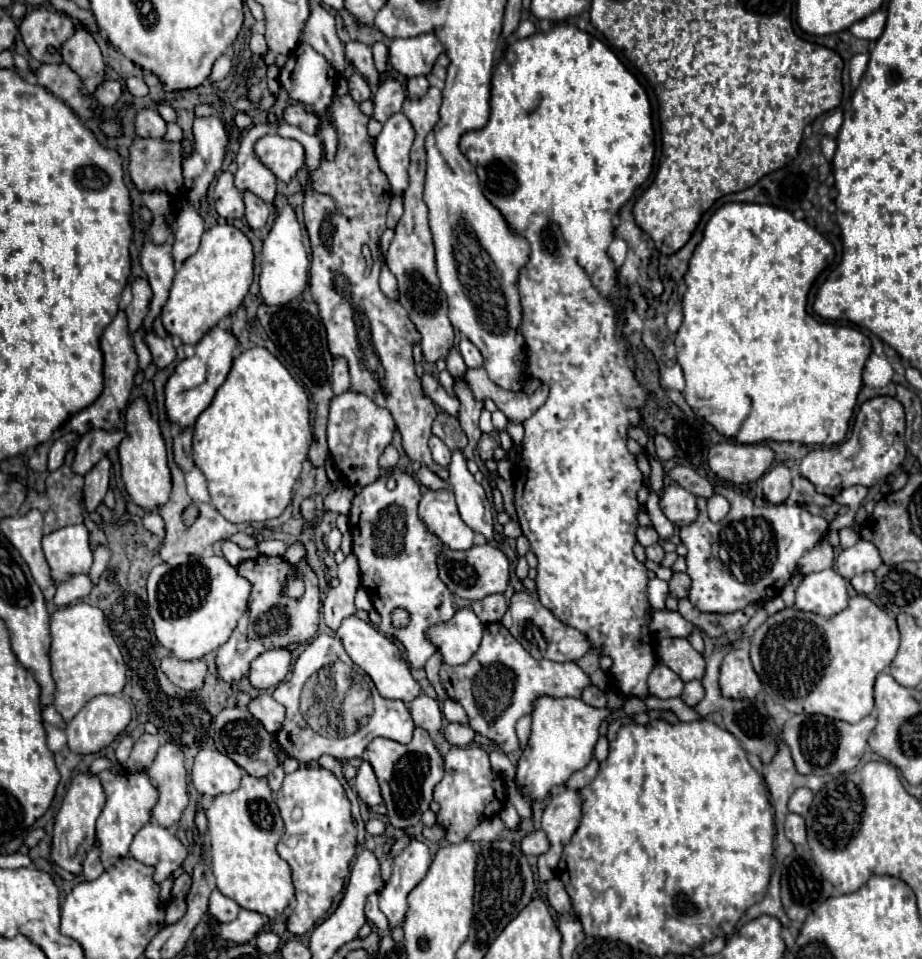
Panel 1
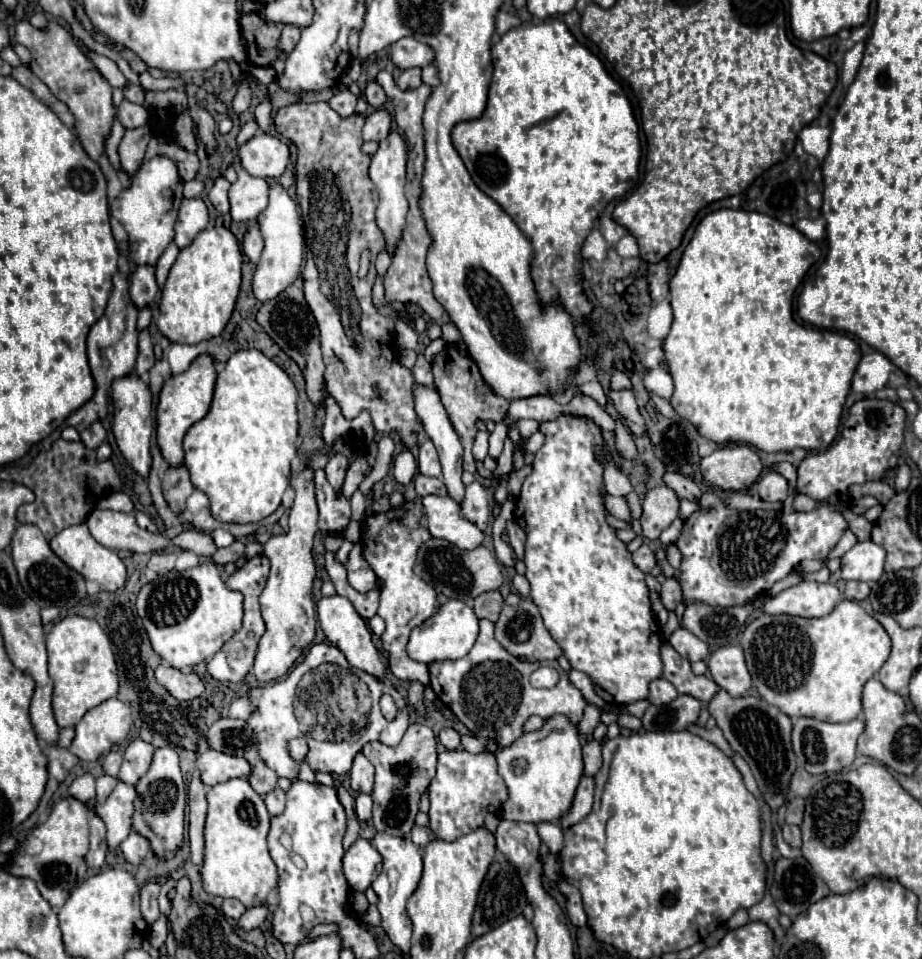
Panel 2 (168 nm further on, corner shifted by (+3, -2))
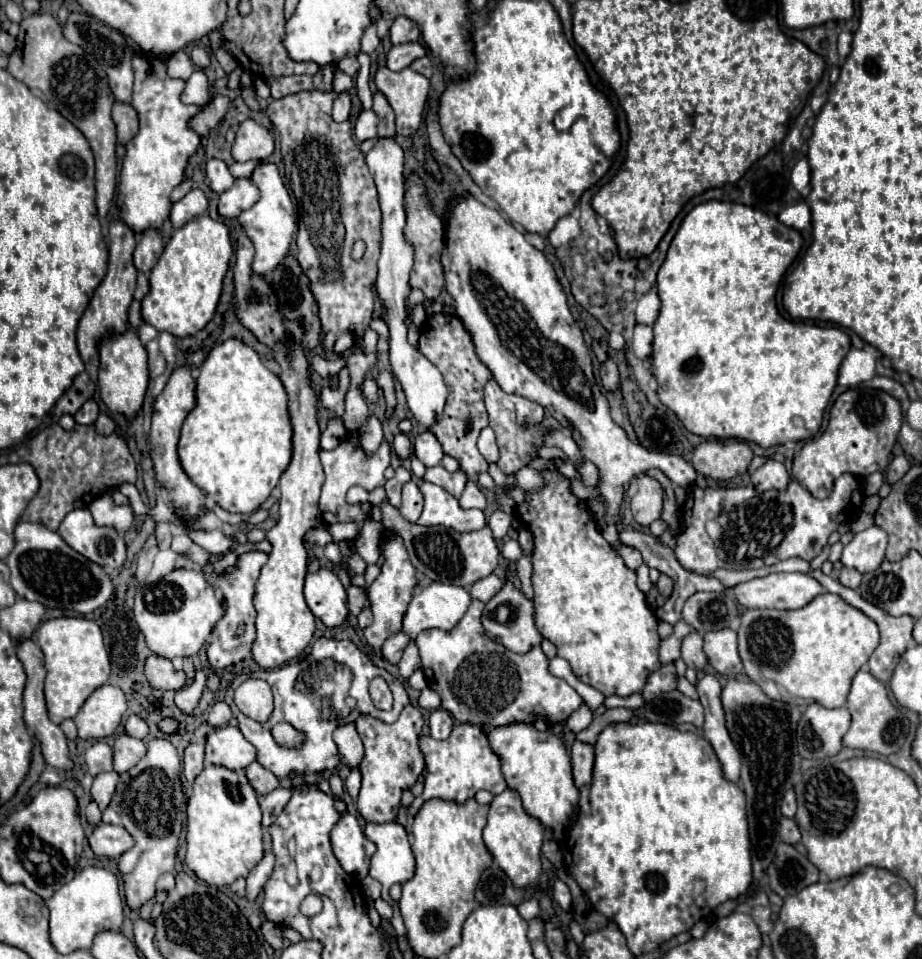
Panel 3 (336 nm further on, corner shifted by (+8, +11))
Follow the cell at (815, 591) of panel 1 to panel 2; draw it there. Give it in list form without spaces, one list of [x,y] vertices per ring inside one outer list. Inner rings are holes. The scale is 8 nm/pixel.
[[[803,580],[799,582],[797,586],[791,586],[783,592],[779,592],[777,596],[773,596],[765,606],[763,606],[763,612],[765,614],[789,614],[789,616],[803,616],[803,618],[821,618],[821,616],[827,616],[841,600],[841,592],[835,584],[831,582],[815,582],[815,580]]]

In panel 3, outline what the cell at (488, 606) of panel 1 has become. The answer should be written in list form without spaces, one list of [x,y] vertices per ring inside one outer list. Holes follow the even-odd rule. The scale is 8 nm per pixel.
[[[492,573],[492,575],[476,581],[476,583],[470,587],[470,595],[472,595],[474,599],[480,599],[482,603],[488,603],[488,601],[502,589],[502,585],[504,585],[504,583]]]

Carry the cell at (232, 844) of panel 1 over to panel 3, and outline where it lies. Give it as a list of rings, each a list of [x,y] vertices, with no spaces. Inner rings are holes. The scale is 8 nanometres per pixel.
[[[206,765],[192,783],[192,793],[186,803],[186,815],[186,865],[208,885],[232,885],[236,877],[248,877],[248,873],[264,857],[260,825],[262,811],[256,793],[244,773],[236,773],[218,765]]]

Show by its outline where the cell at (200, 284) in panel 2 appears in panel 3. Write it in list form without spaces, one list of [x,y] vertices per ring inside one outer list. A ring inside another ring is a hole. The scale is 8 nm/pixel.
[[[208,215],[194,217],[174,231],[166,241],[164,253],[150,271],[150,291],[142,299],[144,323],[150,323],[156,331],[168,331],[174,337],[188,337],[204,329],[218,305],[230,257],[232,245],[226,225]]]

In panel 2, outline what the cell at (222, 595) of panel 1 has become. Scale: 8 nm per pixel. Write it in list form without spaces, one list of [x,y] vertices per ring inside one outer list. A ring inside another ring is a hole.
[[[203,562],[185,572],[167,572],[147,582],[137,596],[137,612],[153,650],[181,670],[211,658],[241,628],[243,594],[225,586],[215,562]]]

